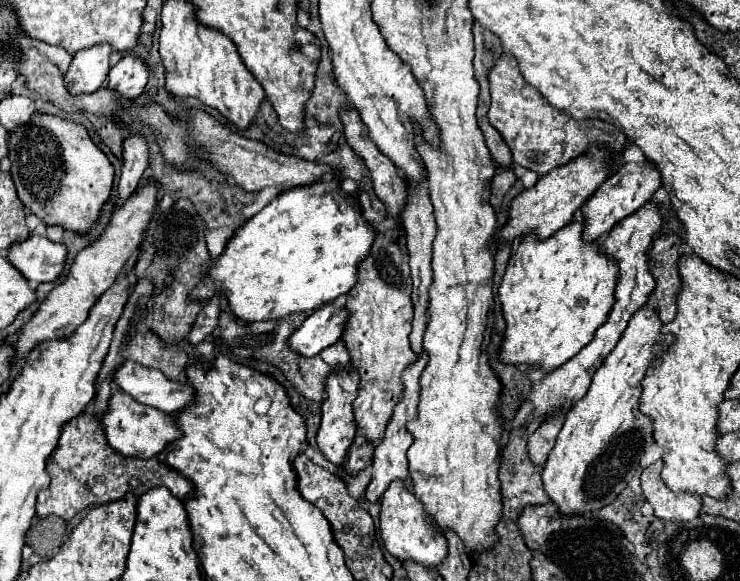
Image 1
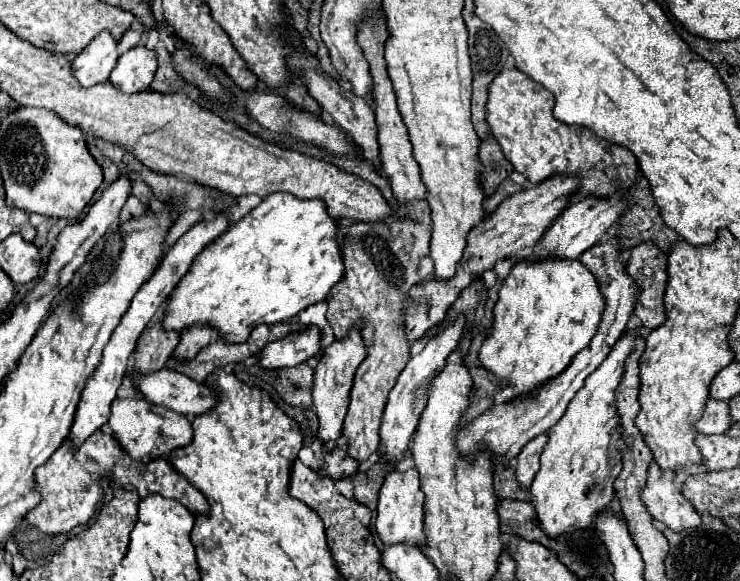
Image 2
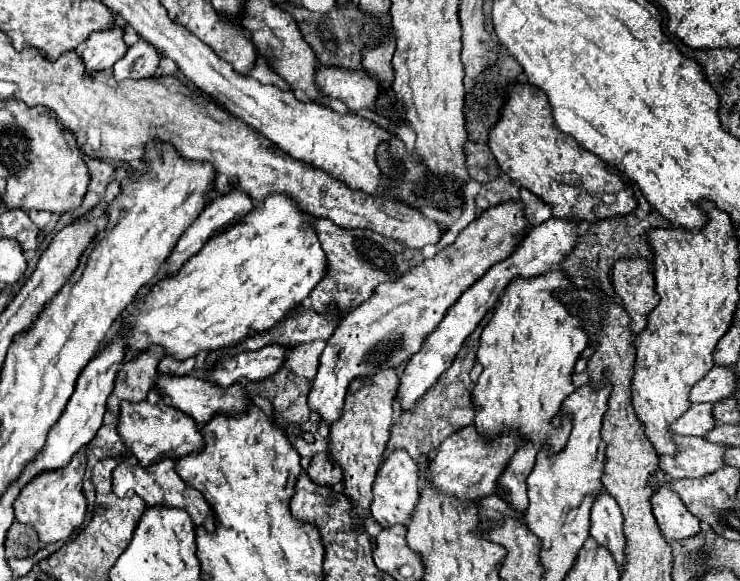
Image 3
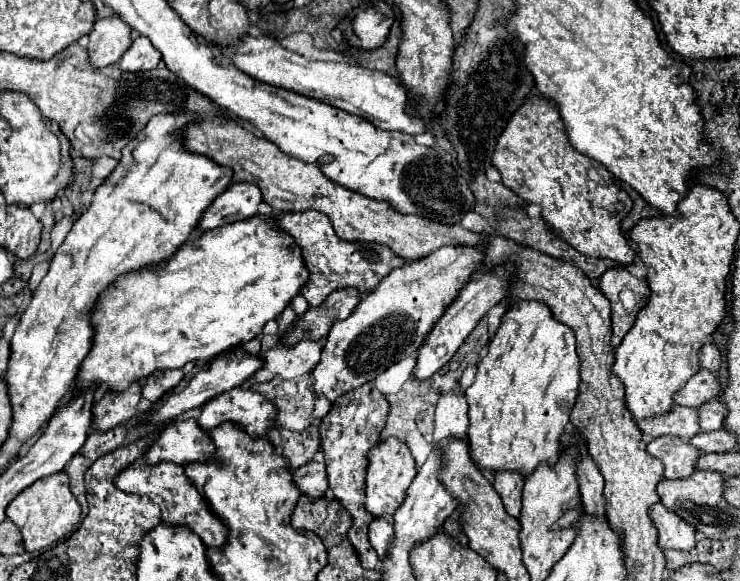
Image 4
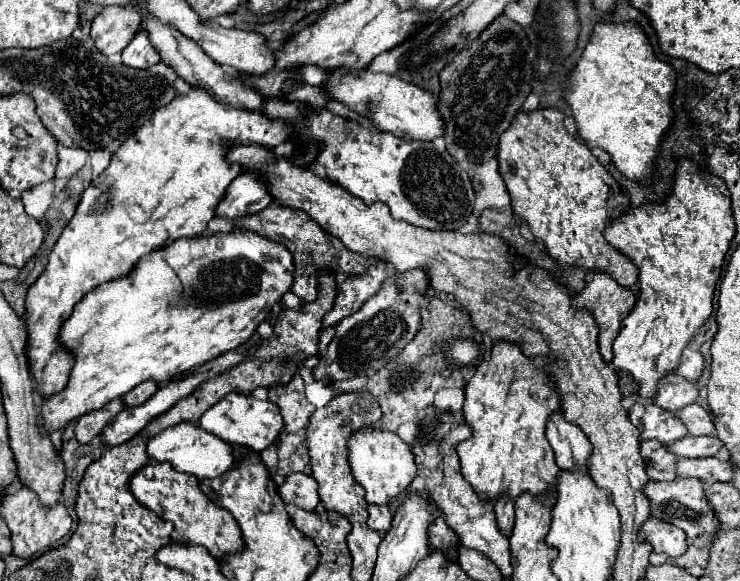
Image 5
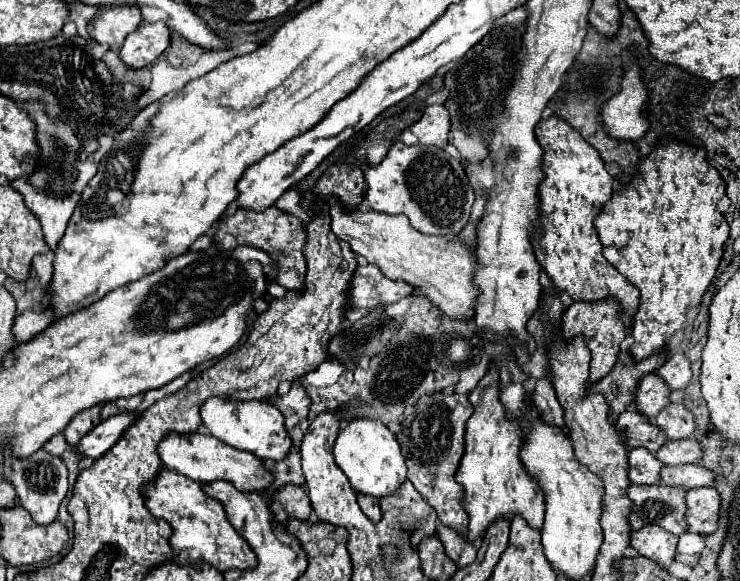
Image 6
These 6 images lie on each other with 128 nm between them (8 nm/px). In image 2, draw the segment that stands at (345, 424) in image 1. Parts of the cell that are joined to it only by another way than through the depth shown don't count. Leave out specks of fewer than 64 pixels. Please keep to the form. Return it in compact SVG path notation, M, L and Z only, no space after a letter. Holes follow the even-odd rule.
M358 326L350 328L350 332L344 340L336 340L332 346L324 348L324 356L322 356L322 360L314 372L314 388L312 388L314 410L316 410L318 420L320 420L318 438L322 440L322 444L328 444L328 442L338 440L342 436L344 416L346 416L346 410L350 404L350 390L352 390L354 372L360 366L360 362L364 360L364 356L366 356L366 350L364 350Z

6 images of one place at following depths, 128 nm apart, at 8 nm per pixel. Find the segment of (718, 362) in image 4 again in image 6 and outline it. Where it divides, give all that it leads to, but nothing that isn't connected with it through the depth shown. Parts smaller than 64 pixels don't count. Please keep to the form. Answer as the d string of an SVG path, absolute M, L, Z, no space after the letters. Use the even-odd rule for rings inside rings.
M672 354L664 362L664 366L658 370L658 374L668 382L668 386L672 390L682 390L688 386L690 378L692 378L690 360L684 354Z

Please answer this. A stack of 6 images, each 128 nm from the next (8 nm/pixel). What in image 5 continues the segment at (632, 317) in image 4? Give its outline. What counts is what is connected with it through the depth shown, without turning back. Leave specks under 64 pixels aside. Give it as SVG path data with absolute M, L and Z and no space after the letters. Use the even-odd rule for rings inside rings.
M596 272L586 288L576 296L574 306L590 308L598 326L598 346L606 362L612 360L612 344L620 332L622 320L636 304L636 292L620 286L610 274Z

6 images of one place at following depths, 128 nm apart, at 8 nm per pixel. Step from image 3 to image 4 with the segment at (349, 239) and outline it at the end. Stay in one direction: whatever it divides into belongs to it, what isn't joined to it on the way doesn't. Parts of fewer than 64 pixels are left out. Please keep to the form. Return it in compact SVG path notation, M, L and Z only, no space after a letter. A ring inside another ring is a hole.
M316 210L284 214L282 218L278 218L278 224L290 236L294 236L294 240L300 248L304 248L304 260L306 260L308 270L312 272L312 276L310 276L308 284L302 288L302 296L308 300L310 306L320 306L328 294L332 294L334 290L346 288L346 286L358 288L360 294L370 292L394 268L406 264L404 258L396 256L384 244L358 242L358 240L354 240L354 242L340 240L336 236L328 216L322 214L322 212L316 212Z

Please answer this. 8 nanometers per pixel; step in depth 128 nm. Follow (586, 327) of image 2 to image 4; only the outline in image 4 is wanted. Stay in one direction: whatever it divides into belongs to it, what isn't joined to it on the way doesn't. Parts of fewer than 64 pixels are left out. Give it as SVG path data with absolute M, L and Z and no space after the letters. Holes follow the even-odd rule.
M516 300L502 316L502 324L490 338L488 356L478 362L474 384L464 392L468 400L468 440L472 456L490 470L518 470L528 476L540 462L554 464L560 458L560 436L564 434L574 408L580 376L576 336L554 320L550 308L538 300Z

